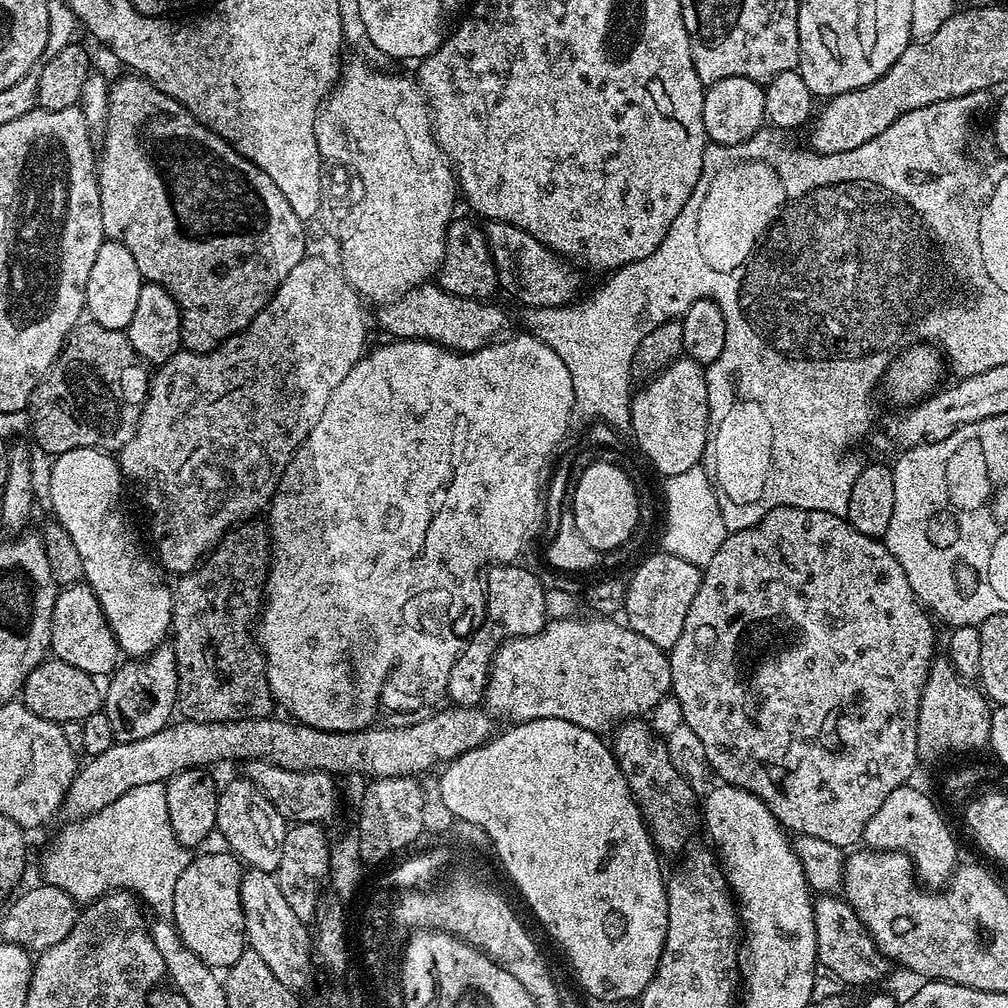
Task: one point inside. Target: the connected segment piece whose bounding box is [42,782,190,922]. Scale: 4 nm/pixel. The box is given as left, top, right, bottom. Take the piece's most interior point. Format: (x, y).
(129, 845)

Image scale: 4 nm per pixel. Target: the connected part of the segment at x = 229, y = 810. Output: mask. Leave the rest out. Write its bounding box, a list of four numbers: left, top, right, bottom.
[215,778,288,873]

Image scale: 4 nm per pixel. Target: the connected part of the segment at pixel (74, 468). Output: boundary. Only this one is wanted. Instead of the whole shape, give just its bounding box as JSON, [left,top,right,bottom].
[46,448,172,658]

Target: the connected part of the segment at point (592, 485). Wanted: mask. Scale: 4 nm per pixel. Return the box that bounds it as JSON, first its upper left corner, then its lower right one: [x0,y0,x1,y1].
[570,460,642,552]

